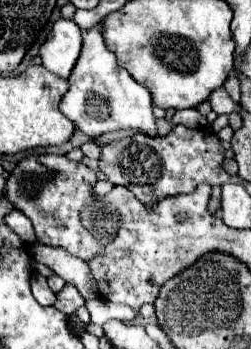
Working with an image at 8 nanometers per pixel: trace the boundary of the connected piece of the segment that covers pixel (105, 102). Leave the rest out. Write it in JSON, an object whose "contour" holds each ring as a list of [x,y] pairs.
{"contour":[[[101,21],[95,23],[91,29],[81,29],[81,37],[81,55],[73,67],[73,75],[69,75],[71,87],[59,105],[63,115],[69,117],[73,125],[89,137],[99,137],[103,133],[119,129],[139,129],[153,137],[157,127],[151,105],[151,93],[117,65],[115,55],[103,43]]]}

